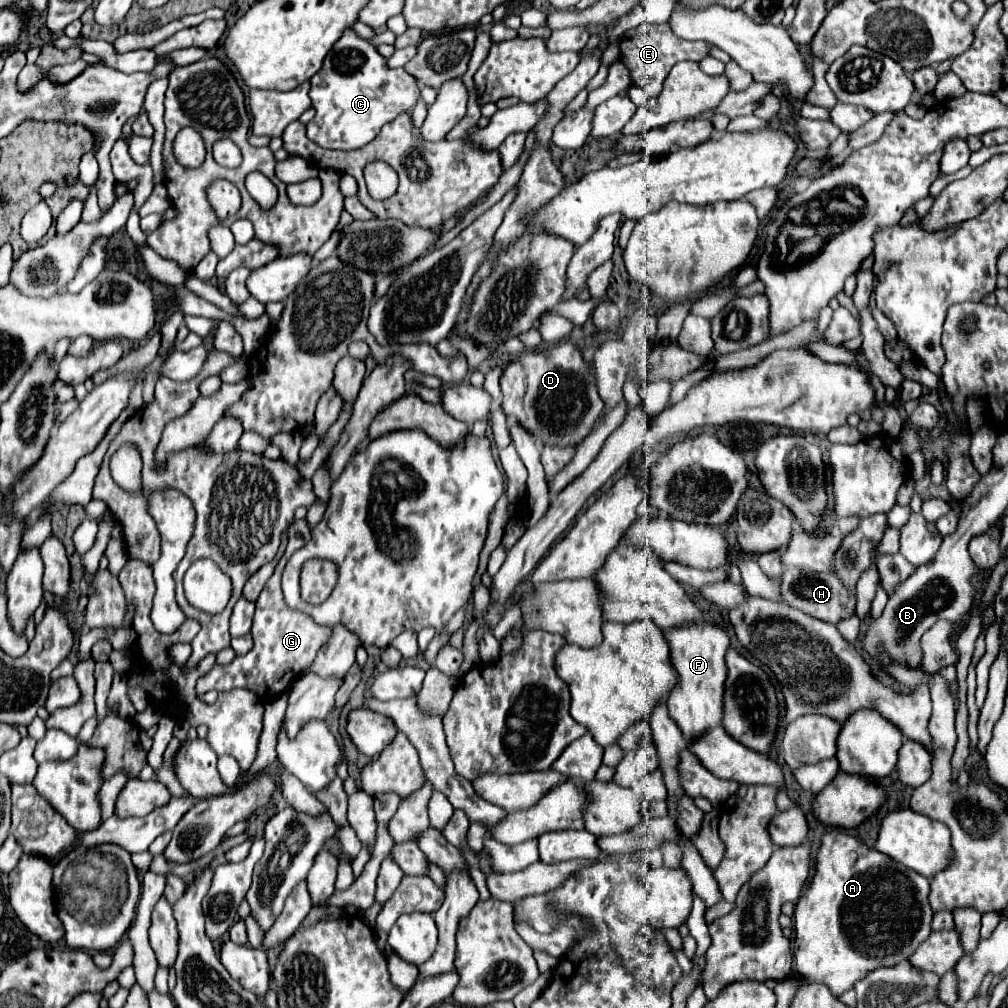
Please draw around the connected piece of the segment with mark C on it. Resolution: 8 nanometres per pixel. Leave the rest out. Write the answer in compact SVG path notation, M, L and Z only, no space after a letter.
M347 30L323 62L319 74L311 78L309 92L315 118L307 124L307 136L321 148L353 150L371 142L379 130L401 112L409 112L421 98L417 80L403 68L389 68L377 48Z

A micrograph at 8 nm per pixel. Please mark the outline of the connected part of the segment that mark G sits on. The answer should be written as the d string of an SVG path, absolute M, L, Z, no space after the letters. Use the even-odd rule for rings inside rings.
M305 518L295 520L289 526L287 550L283 558L279 560L275 574L269 578L269 582L265 584L257 600L257 610L255 610L253 628L251 628L255 646L245 656L237 656L229 664L213 664L213 668L197 680L197 694L205 694L209 690L221 692L221 690L233 690L233 688L249 688L261 700L283 694L299 678L303 668L307 668L315 660L315 654L319 652L323 640L329 640L329 628L321 628L311 616L289 608L283 600L281 572L289 556L295 552L295 548L301 548L303 542L309 542L309 524Z

